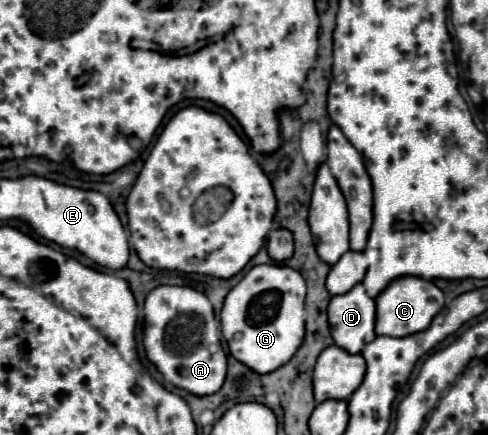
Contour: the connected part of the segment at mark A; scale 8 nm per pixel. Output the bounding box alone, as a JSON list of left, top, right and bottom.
[145,285,227,395]

